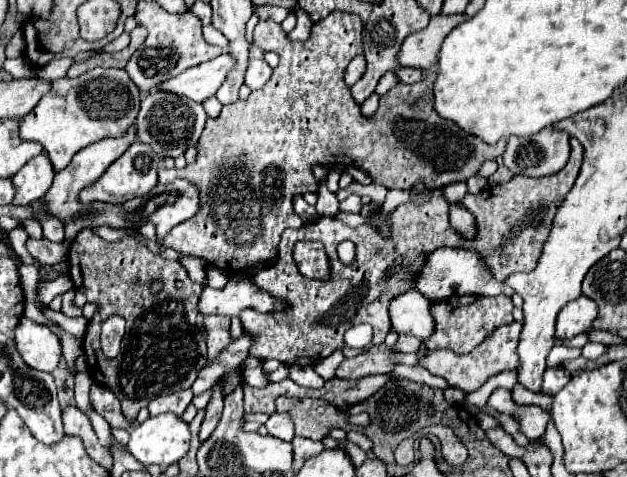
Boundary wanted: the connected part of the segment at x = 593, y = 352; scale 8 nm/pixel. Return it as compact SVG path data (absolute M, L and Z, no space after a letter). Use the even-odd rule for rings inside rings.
M588 342L582 348L582 356L589 360L596 360L605 352L607 352L607 350L608 347L606 345L603 345L601 343L596 343L596 342Z

